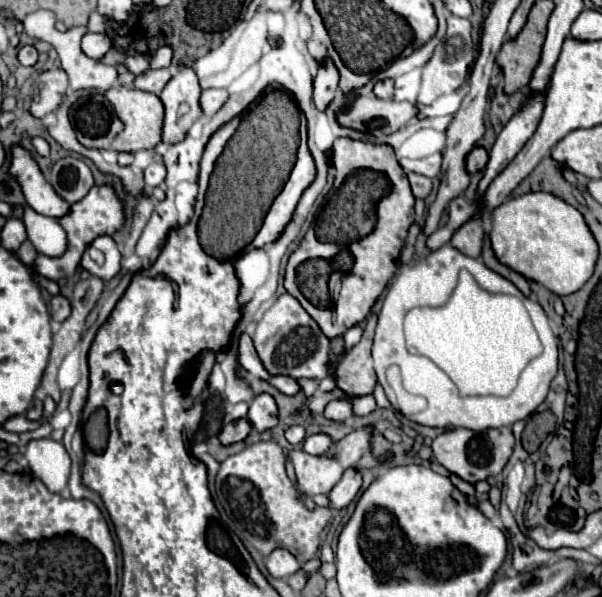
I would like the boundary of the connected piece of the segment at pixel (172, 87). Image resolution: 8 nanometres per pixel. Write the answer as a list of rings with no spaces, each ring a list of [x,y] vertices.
[[[191,67],[177,69],[161,91],[161,101],[165,105],[163,141],[181,141],[191,123],[201,117],[199,93],[201,87],[195,71]]]

